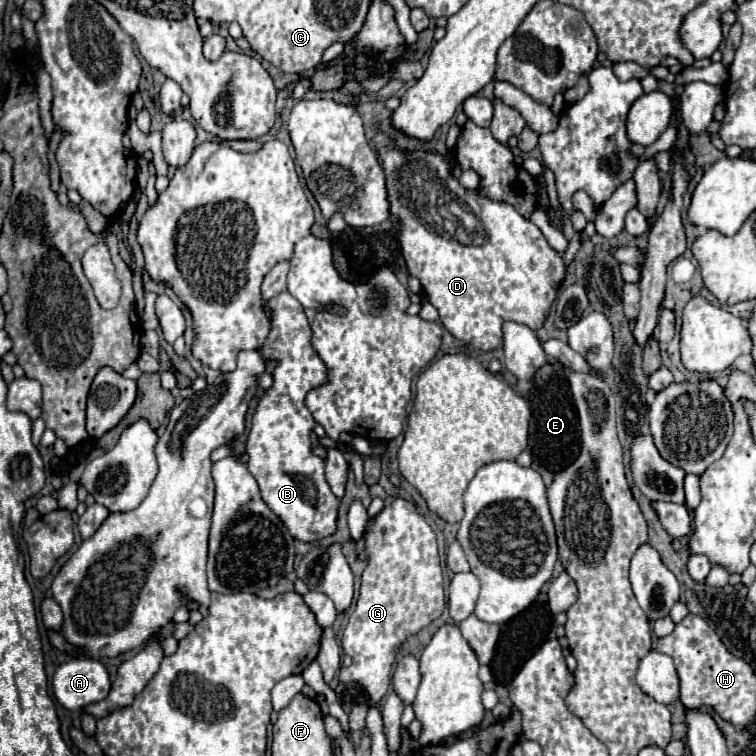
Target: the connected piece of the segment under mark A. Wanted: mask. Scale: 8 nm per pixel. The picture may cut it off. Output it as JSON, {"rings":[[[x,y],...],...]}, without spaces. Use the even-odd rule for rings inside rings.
{"rings":[[[76,657],[54,671],[52,691],[62,707],[84,709],[108,695],[110,677],[100,661]]]}

